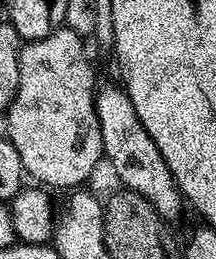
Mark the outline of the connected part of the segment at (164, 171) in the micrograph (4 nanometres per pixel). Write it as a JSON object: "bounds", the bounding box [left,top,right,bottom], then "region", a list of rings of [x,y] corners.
{"bounds":[94,86,184,221],"region":[[[125,86],[97,88],[94,97],[94,108],[100,125],[102,138],[102,154],[105,162],[110,162],[114,175],[121,186],[128,191],[140,193],[156,209],[162,219],[173,221],[182,215],[184,200],[179,191],[164,157],[160,157],[160,149],[156,149],[156,141],[148,137],[148,129],[140,125],[140,117],[136,117],[136,108],[128,97]]]}

